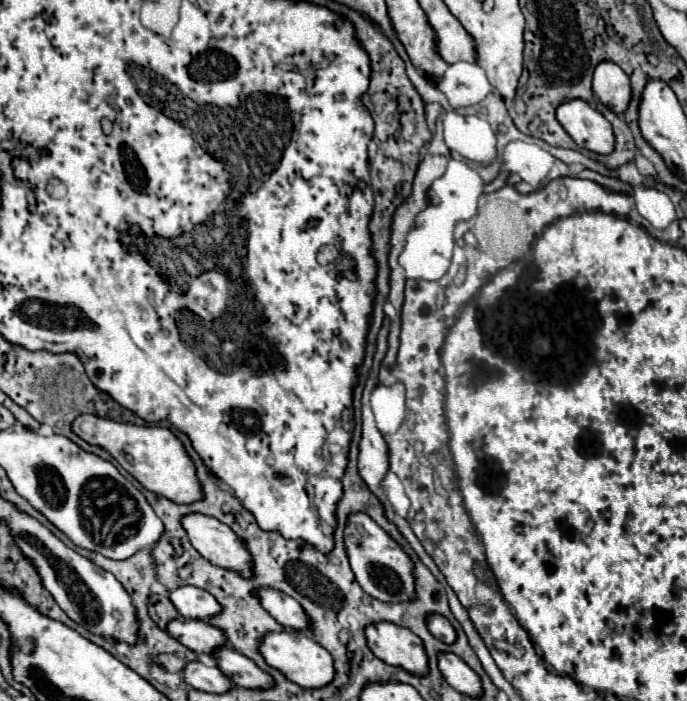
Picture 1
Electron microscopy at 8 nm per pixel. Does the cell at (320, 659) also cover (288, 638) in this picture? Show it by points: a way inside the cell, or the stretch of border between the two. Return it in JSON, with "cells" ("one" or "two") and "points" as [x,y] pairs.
{"cells":"one","points":[[318,662]]}

